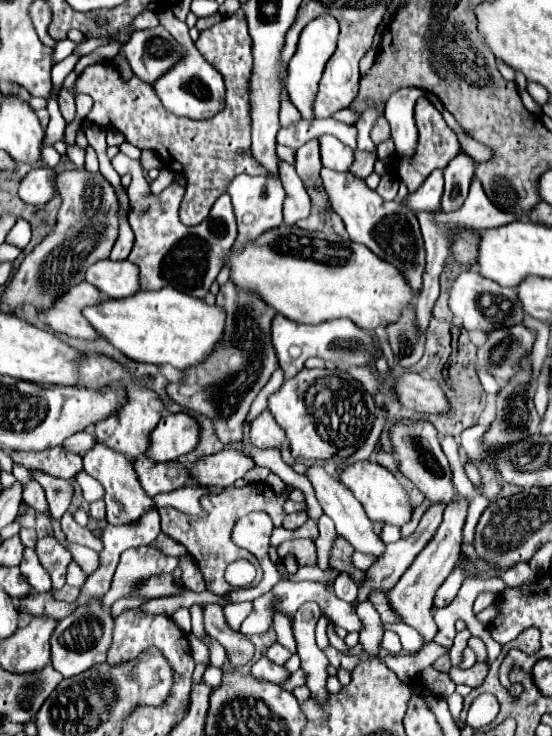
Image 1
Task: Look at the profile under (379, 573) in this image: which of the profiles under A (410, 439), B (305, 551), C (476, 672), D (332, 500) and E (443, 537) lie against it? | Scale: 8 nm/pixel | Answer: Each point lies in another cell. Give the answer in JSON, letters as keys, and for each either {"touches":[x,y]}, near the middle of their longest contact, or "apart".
{"A":{"touches":[438,503]},"B":"apart","C":"apart","D":{"touches":[383,553]},"E":{"touches":[420,551]}}

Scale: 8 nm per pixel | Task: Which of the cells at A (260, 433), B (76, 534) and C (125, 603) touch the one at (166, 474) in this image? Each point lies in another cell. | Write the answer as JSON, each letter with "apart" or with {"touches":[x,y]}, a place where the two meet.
{"A":"apart","B":"apart","C":"apart"}

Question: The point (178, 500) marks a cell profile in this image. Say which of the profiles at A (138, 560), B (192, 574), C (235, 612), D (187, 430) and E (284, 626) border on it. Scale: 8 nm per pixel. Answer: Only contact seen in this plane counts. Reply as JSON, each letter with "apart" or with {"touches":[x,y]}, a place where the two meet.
{"A":"apart","B":"apart","C":"apart","D":"apart","E":"apart"}

